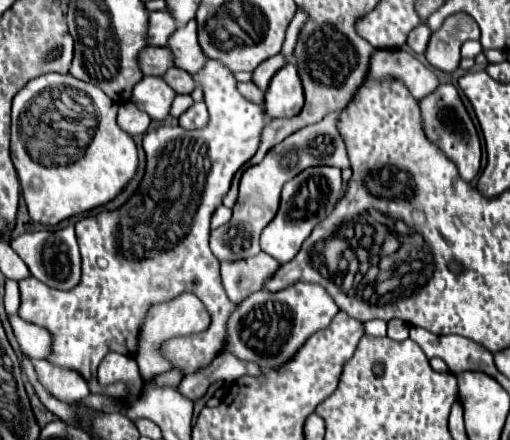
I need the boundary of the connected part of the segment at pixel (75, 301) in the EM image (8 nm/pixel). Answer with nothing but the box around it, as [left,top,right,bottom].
[19,59,267,399]

